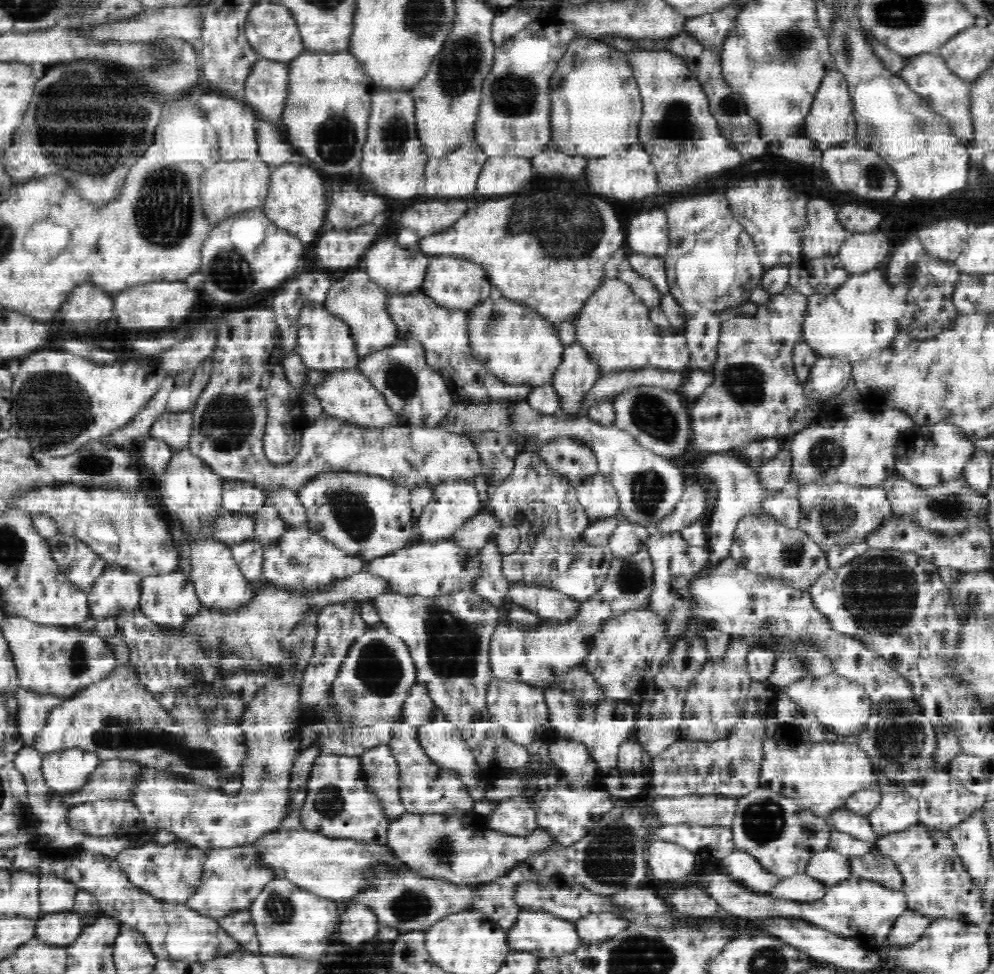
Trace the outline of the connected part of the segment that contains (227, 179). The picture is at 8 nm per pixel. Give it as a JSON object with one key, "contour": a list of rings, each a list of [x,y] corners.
{"contour":[[[257,157],[256,160],[220,160],[204,172],[202,197],[210,221],[215,224],[220,218],[232,216],[238,210],[263,205],[269,193],[272,171],[266,160]]]}

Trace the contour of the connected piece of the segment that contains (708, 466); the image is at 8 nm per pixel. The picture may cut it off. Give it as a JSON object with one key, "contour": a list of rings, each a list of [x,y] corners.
{"contour":[[[734,453],[709,454],[701,460],[703,463],[699,467],[699,471],[705,474],[705,482],[715,484],[719,491],[717,503],[708,522],[709,542],[707,547],[710,549],[710,560],[720,560],[720,556],[724,556],[731,549],[739,520],[748,516],[752,512],[754,504],[760,504],[765,496],[762,495],[762,487],[756,477],[755,468],[746,464]]]}

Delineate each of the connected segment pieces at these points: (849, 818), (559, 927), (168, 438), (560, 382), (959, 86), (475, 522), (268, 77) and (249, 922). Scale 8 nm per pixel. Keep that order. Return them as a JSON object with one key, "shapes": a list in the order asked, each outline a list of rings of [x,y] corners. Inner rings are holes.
{"shapes":[[[[844,808],[834,812],[829,823],[833,823],[838,831],[860,840],[861,843],[876,844],[880,838],[867,817]]],[[[524,912],[507,931],[509,948],[528,950],[540,958],[574,952],[584,940],[570,920],[548,912]]],[[[191,409],[168,410],[160,413],[158,420],[152,426],[150,435],[164,439],[174,450],[189,444],[192,430],[193,411]]],[[[576,339],[564,352],[563,363],[556,369],[550,383],[561,396],[562,410],[569,411],[580,404],[589,388],[601,375],[599,362]]],[[[936,51],[914,55],[909,57],[907,65],[898,73],[908,81],[910,88],[918,92],[926,102],[942,118],[950,120],[952,134],[959,137],[967,144],[974,144],[975,119],[972,116],[972,80],[958,76],[944,60],[944,57]]],[[[478,513],[452,538],[459,541],[464,548],[482,549],[502,525],[502,521],[496,515]]],[[[260,57],[247,76],[242,99],[255,108],[258,119],[280,122],[287,106],[290,78],[288,61]]],[[[248,909],[234,912],[234,914],[228,916],[228,920],[218,920],[218,922],[220,922],[220,926],[224,930],[230,932],[230,936],[239,940],[240,944],[244,944],[244,950],[255,955],[262,953],[260,952],[259,936],[257,935],[252,915]]]]}

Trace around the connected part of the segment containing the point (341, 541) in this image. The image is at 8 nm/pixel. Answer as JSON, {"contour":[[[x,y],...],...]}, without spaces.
{"contour":[[[351,472],[318,475],[297,493],[311,517],[311,530],[344,549],[348,556],[369,562],[420,541],[419,533],[410,529],[411,489],[393,479]]]}

